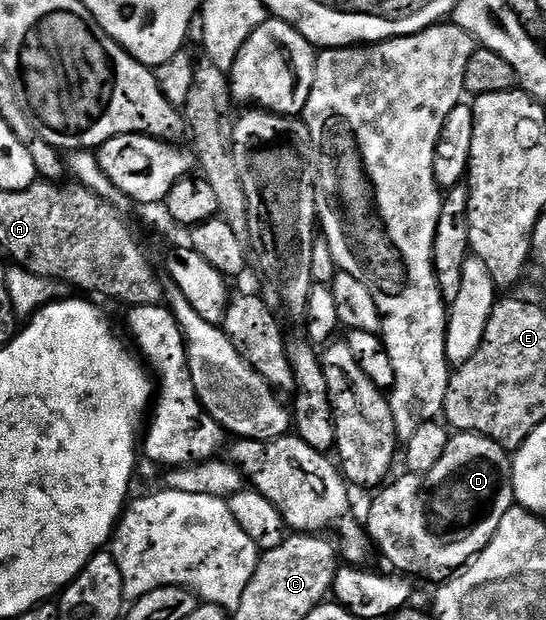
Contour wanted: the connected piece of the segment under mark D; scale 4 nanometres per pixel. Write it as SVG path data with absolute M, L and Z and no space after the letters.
M455 433L444 456L429 472L403 475L375 493L379 494L364 525L377 553L379 550L395 571L427 578L433 584L441 584L469 566L496 536L504 512L516 505L511 455L483 434Z

